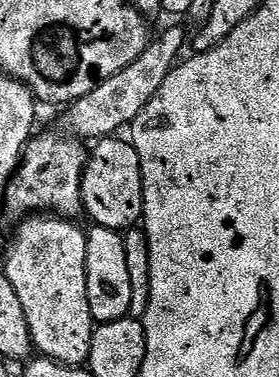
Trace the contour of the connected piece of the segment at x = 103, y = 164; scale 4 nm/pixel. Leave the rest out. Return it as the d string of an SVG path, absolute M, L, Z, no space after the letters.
M120 139L95 141L93 148L96 149L87 153L80 203L93 225L123 233L124 228L132 228L135 224L137 227L144 219L144 183L142 166L134 146L127 139Z

